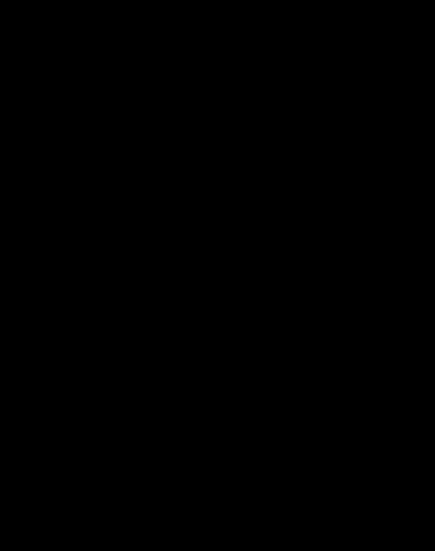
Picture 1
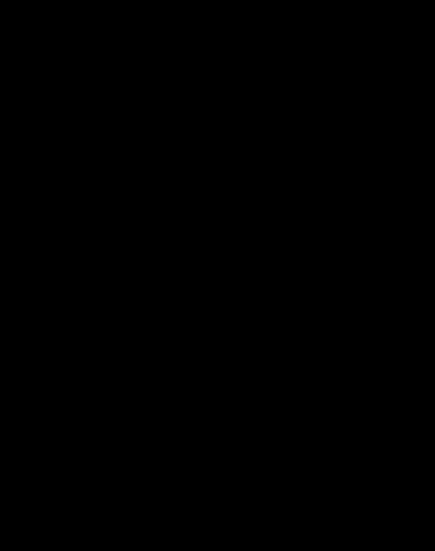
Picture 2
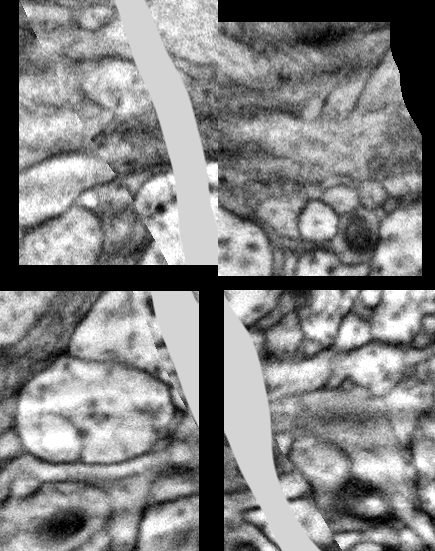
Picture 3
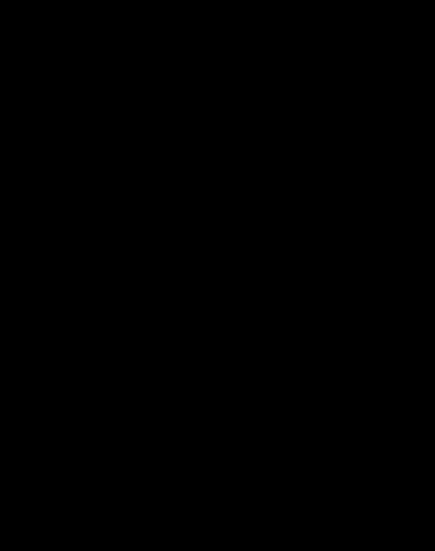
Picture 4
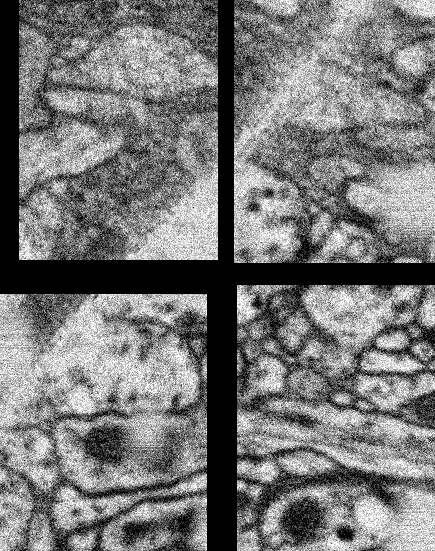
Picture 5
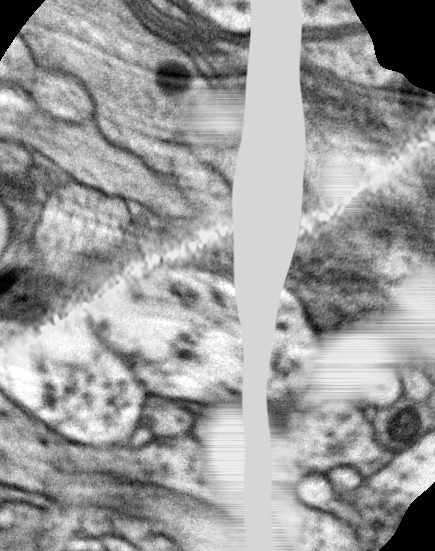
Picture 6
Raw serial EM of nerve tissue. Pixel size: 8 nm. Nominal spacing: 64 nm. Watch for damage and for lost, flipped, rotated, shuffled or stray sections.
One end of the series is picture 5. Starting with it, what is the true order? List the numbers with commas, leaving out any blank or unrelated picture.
5, 6, 3

